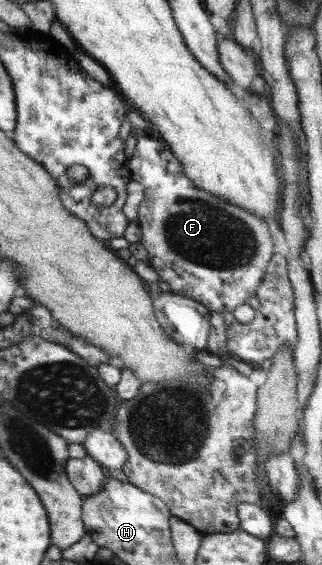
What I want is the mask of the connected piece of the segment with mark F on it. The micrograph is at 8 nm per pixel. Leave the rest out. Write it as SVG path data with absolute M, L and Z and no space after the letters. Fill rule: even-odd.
M154 135L149 137L137 137L135 151L128 158L130 179L143 185L137 222L140 229L138 242L146 251L145 262L169 285L171 292L192 299L211 312L231 312L239 305L247 304L247 299L256 295L256 289L265 276L267 262L274 254L268 223L242 207L197 189L183 173L182 165L166 143Z

